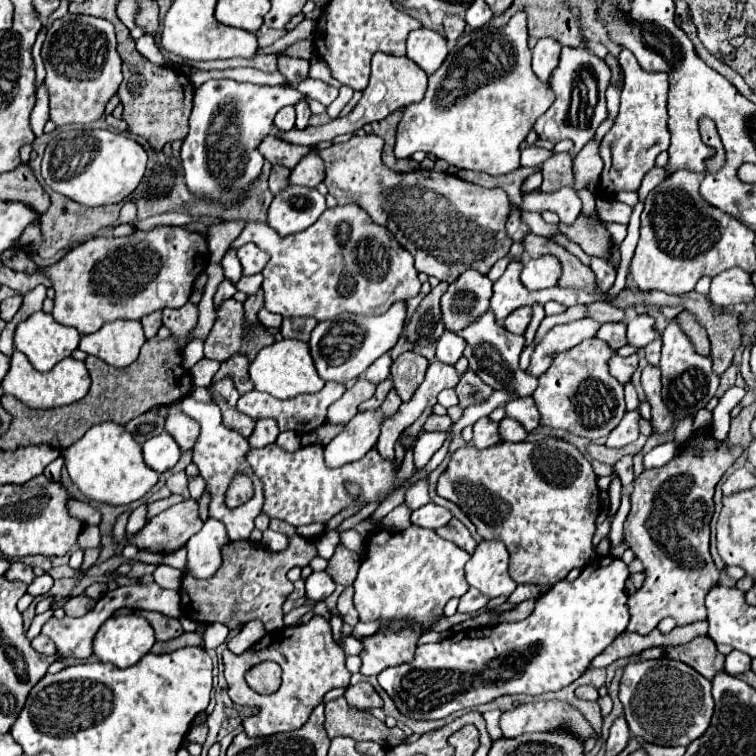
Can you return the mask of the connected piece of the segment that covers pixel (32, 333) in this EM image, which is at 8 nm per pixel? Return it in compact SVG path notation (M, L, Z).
M38 311L16 327L14 345L38 371L50 371L58 361L72 355L80 343L76 327L54 321L52 315Z

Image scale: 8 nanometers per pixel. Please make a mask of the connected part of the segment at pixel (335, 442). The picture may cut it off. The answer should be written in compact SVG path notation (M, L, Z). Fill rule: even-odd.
M382 411L356 413L328 445L324 445L324 459L330 469L362 459L378 441Z

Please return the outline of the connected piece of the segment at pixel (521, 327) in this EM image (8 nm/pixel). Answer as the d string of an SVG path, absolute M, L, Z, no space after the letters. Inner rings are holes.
M518 307L504 319L504 327L516 335L522 335L530 319L532 319L532 307Z

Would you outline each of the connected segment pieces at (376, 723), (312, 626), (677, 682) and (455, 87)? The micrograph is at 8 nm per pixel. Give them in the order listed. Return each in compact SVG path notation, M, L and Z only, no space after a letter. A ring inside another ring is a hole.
M344 697L326 703L324 727L330 739L346 735L356 741L379 742L384 748L396 747L406 737L399 727L388 727L370 711L350 709Z
M314 615L304 625L294 625L288 629L268 633L254 647L250 647L240 655L226 649L222 657L224 657L224 677L228 681L230 699L238 705L256 709L256 713L246 717L242 723L248 737L268 737L274 733L300 729L308 721L312 709L322 703L322 697L330 689L350 685L350 671L344 665L346 655L334 641L330 623L320 615ZM266 659L276 661L282 667L282 685L276 693L270 693L270 695L252 691L244 681L244 673L252 665Z
M658 659L626 665L620 681L620 701L632 735L654 745L687 747L710 727L714 713L710 687L712 683L704 675L682 661Z
M524 11L514 13L514 17L504 27L482 27L470 35L462 35L454 51L444 59L442 67L430 75L424 99L406 107L396 133L396 157L406 159L416 151L426 151L428 155L436 155L460 169L484 171L488 175L506 175L514 169L520 169L520 145L534 121L544 111L548 111L554 101L552 89L534 75L530 67L530 55L532 51L528 47Z

